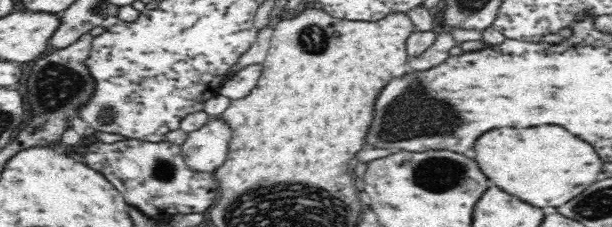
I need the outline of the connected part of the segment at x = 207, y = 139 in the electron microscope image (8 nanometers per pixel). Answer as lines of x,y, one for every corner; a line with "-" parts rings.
218,117
187,133
187,139
181,144
186,167
194,172
214,174
227,159
230,136
230,127

